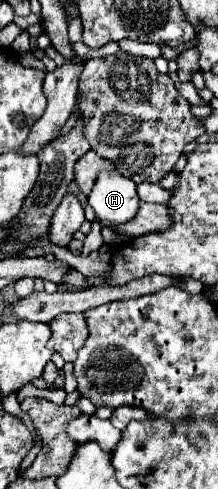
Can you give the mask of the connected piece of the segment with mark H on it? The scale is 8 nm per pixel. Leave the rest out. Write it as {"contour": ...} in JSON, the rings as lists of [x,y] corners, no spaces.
{"contour":[[[114,170],[100,174],[88,196],[88,204],[94,208],[96,218],[102,224],[118,226],[136,216],[140,198],[136,194],[136,184]]]}

